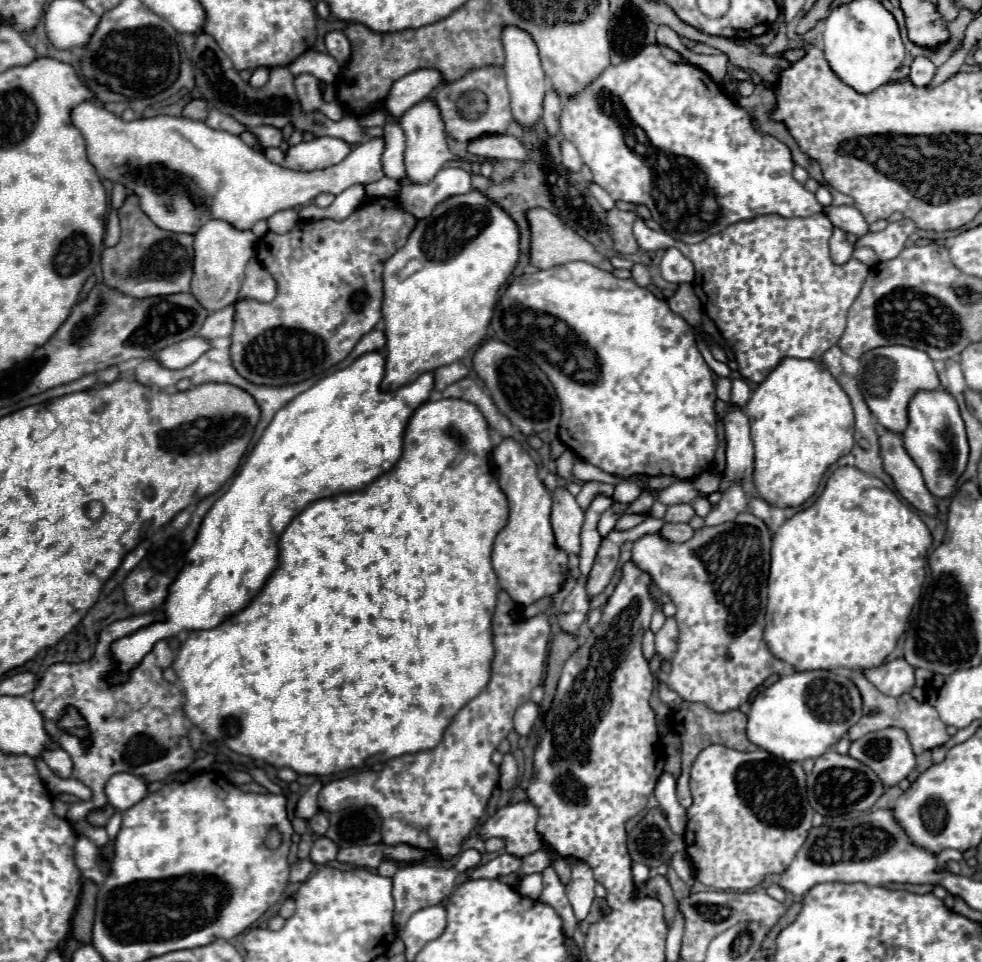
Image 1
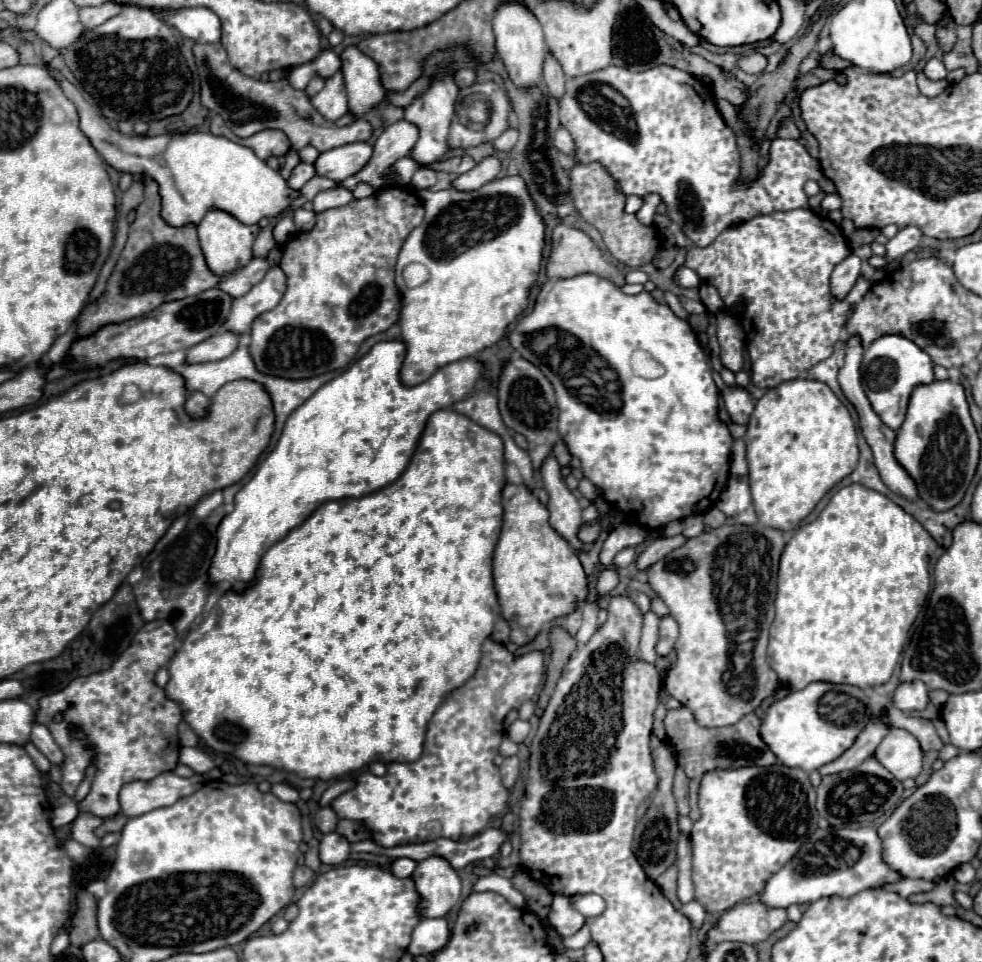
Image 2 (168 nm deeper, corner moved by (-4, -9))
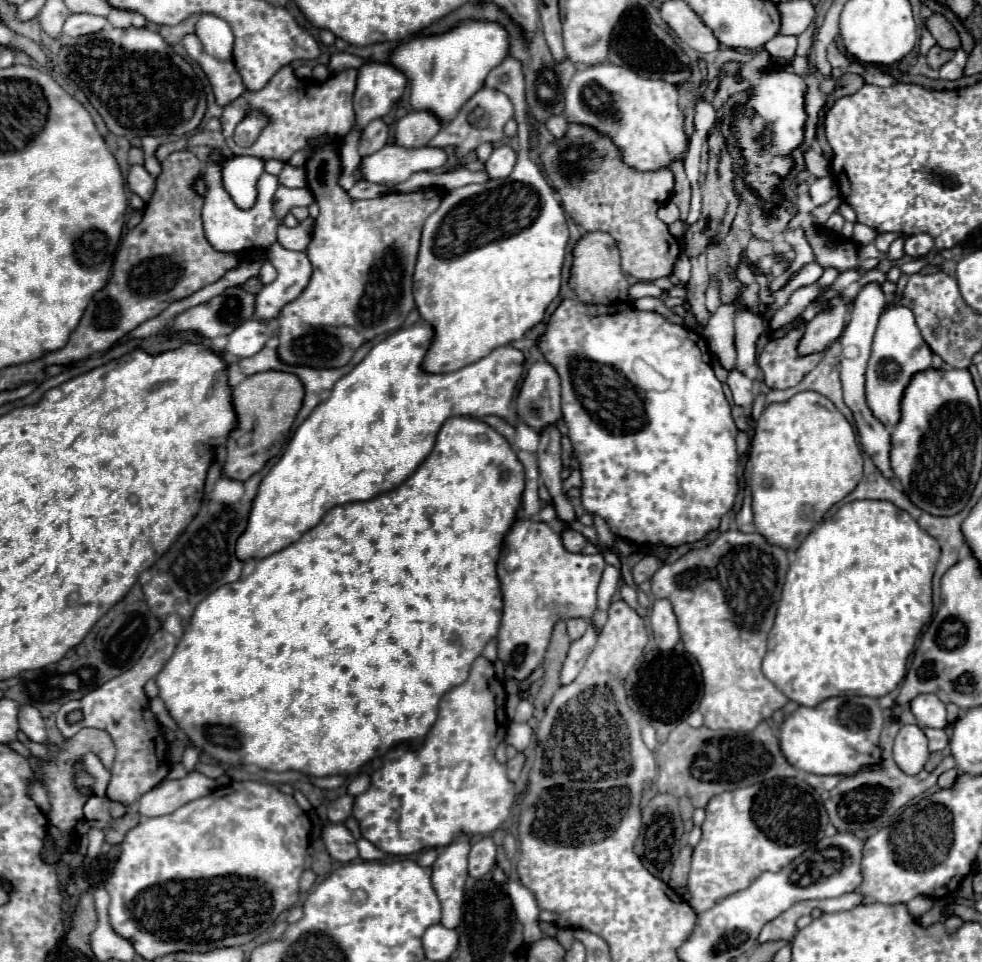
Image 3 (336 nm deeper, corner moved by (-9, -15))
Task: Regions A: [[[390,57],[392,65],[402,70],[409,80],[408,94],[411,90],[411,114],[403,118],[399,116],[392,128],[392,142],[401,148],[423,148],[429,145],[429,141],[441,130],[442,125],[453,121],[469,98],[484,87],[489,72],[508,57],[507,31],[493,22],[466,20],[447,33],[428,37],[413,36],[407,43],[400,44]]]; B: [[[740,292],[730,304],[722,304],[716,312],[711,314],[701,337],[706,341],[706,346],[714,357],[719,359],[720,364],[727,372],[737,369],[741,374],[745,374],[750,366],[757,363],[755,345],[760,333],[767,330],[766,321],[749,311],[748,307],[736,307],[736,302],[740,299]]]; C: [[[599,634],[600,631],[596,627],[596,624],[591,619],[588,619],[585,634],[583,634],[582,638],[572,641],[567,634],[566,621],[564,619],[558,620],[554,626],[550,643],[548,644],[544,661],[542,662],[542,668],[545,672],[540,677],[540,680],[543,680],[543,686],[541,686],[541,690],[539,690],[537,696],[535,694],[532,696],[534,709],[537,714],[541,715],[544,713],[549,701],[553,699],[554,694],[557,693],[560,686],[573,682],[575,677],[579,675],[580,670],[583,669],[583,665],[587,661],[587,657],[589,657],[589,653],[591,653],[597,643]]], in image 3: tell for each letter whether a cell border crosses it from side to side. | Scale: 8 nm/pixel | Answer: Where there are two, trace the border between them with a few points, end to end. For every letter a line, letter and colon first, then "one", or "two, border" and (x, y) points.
A: two, border (411, 110), (426, 110), (442, 124)
B: two, border (737, 308), (734, 311), (733, 317), (736, 368)
C: two, border (571, 640), (566, 658), (559, 672), (559, 680), (562, 684)

